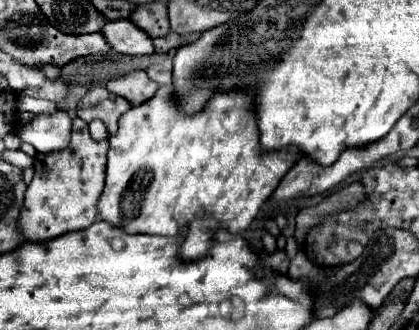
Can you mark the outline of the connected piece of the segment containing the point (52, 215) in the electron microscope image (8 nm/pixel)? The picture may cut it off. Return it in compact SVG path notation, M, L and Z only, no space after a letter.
M73 120L71 142L65 150L43 154L43 160L35 160L35 176L25 192L25 206L19 216L19 228L25 240L43 242L57 238L65 232L85 230L97 220L97 200L105 186L109 142L95 142L89 134L87 122Z

